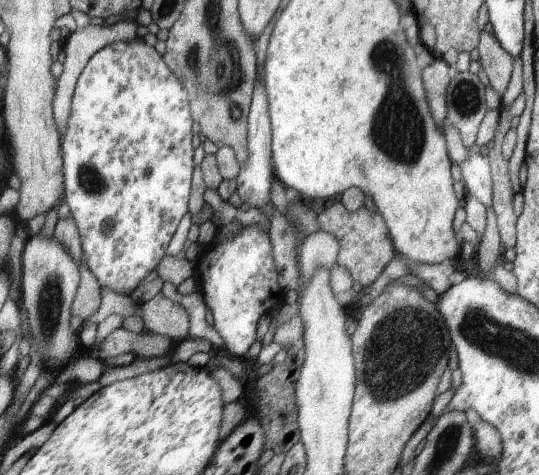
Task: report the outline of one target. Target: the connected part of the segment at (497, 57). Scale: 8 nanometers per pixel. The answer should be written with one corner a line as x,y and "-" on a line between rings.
485,30
480,36
478,52
480,53
480,64
482,64
482,68
490,80
490,86
503,95
508,82
510,82
512,56
499,43
494,32
489,33

